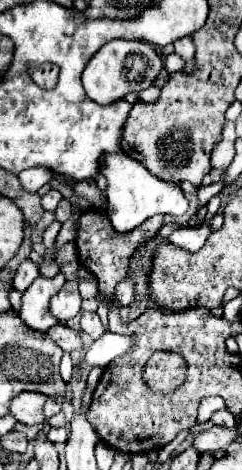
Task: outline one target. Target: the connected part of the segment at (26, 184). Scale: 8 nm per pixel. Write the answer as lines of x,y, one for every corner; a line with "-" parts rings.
28,168
20,172
18,178
26,192
38,192
52,178
52,172
46,172
46,168

